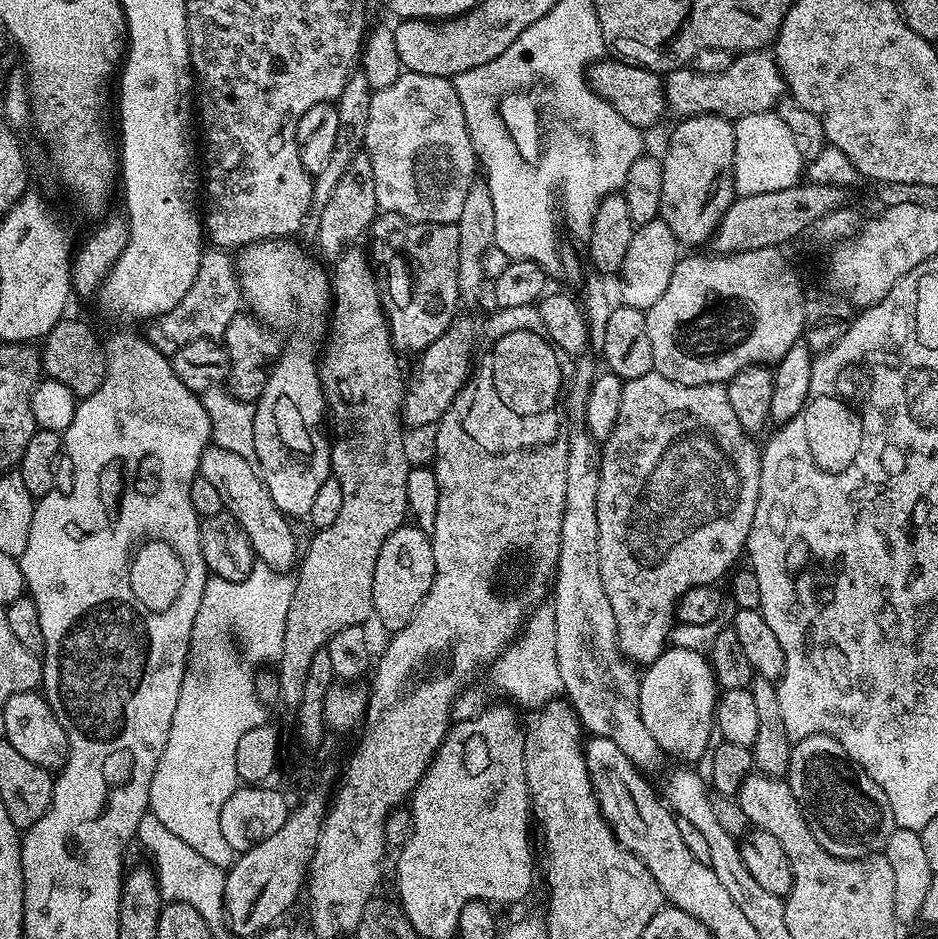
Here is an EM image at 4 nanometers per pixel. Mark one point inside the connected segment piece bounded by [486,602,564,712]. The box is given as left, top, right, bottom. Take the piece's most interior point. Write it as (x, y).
(528, 672)

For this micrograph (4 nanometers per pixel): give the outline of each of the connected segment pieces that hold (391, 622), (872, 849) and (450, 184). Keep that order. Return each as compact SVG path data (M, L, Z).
M408 527L394 530L394 534L382 542L382 550L378 550L378 562L374 562L372 611L382 620L389 634L402 630L402 626L410 622L422 598L426 598L436 573L431 535L425 529L423 532L420 528Z
M814 734L793 743L786 779L804 816L806 826L810 826L810 834L814 834L822 850L838 858L857 860L879 853L886 846L892 831L897 828L894 814L890 810L890 802L886 802L886 794L882 794L882 786L871 780L848 757L846 750L842 750L840 743L826 734Z
M401 71L398 82L391 86L377 88L370 98L370 118L366 122L366 138L363 151L370 158L370 167L374 169L374 194L376 195L376 207L380 212L393 212L402 214L402 218L458 218L462 214L462 205L466 203L466 194L471 188L468 180L468 164L477 163L476 152L470 142L470 130L466 126L466 114L462 114L462 102L458 98L458 90L455 83L447 76L435 76L434 74L418 74L417 72Z

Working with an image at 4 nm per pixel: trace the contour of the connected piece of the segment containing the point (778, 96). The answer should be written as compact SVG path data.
M764 50L737 55L732 65L722 70L722 74L702 74L685 66L667 73L663 82L667 111L677 112L677 117L680 118L714 114L735 122L750 114L773 111L786 92L784 76L779 66Z

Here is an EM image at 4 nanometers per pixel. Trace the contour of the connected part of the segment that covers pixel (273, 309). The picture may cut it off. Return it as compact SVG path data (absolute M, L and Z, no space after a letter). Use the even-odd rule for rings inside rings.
M292 238L260 240L256 244L247 245L239 253L240 260L238 256L240 295L243 303L263 324L286 337L282 355L273 363L266 386L254 404L254 450L258 471L268 487L270 498L274 498L274 506L278 506L278 510L288 518L307 517L314 497L318 495L318 489L322 482L330 479L332 471L330 440L329 437L324 437L324 432L320 429L320 423L323 420L325 423L326 420L326 405L318 375L318 352L316 356L316 347L325 343L326 333L330 328L332 282L329 269L324 269L325 265L319 259L308 260L307 254L296 242Z

